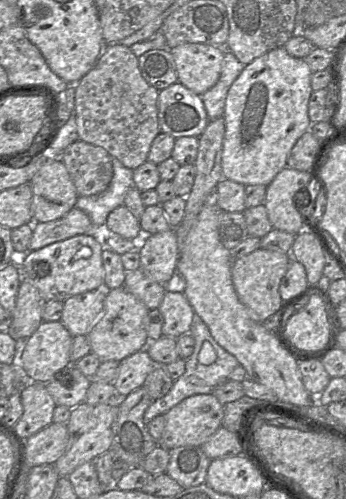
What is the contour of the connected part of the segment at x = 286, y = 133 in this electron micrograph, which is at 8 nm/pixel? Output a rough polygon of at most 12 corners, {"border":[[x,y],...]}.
{"border":[[275,48],[231,85],[222,176],[268,186],[309,130],[312,71]]}

